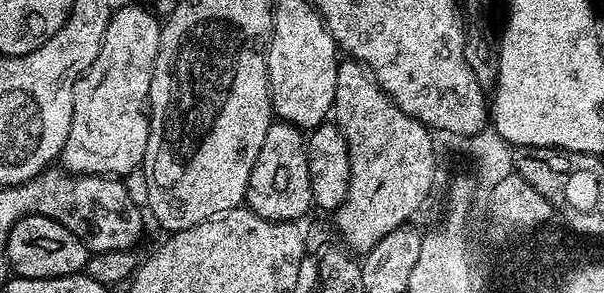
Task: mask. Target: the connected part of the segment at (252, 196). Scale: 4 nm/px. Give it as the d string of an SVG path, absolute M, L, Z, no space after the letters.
M274 120L267 128L255 168L251 168L251 180L247 180L244 205L272 222L297 222L314 209L311 171L307 168L307 134L300 126Z

